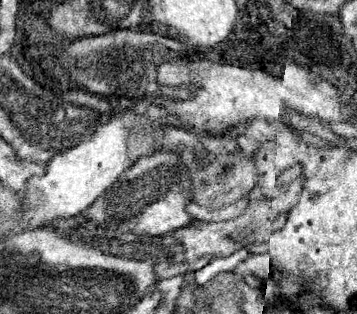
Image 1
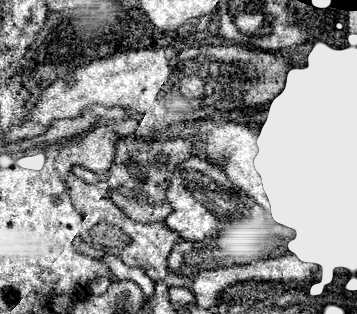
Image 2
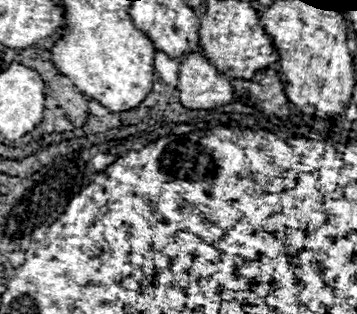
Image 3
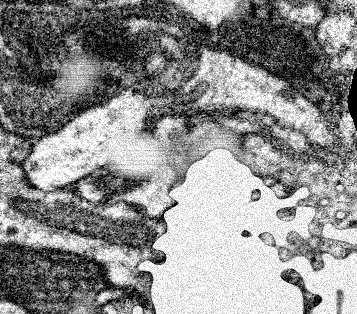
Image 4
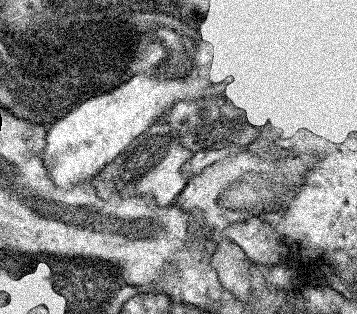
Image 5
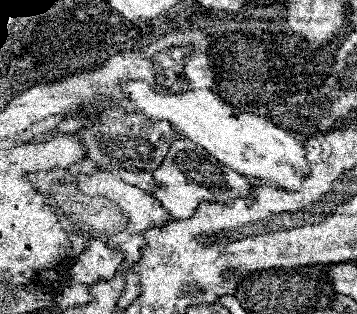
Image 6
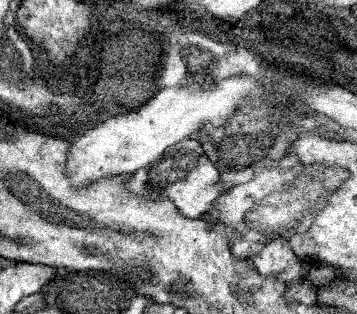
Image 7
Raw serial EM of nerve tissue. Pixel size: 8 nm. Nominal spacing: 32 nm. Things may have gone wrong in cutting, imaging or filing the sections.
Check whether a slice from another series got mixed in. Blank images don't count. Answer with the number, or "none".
3

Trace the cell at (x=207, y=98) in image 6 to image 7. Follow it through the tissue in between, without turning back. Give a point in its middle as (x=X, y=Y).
(x=123, y=145)

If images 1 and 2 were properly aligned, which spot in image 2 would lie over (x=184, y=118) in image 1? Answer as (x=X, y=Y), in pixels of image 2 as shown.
(x=176, y=129)

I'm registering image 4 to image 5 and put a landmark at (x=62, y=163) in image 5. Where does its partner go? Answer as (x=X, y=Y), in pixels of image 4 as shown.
(x=46, y=168)

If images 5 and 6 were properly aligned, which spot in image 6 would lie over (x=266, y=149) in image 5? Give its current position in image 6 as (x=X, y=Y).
(x=83, y=171)

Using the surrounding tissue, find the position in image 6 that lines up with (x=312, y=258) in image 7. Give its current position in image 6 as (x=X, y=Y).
(x=60, y=260)

